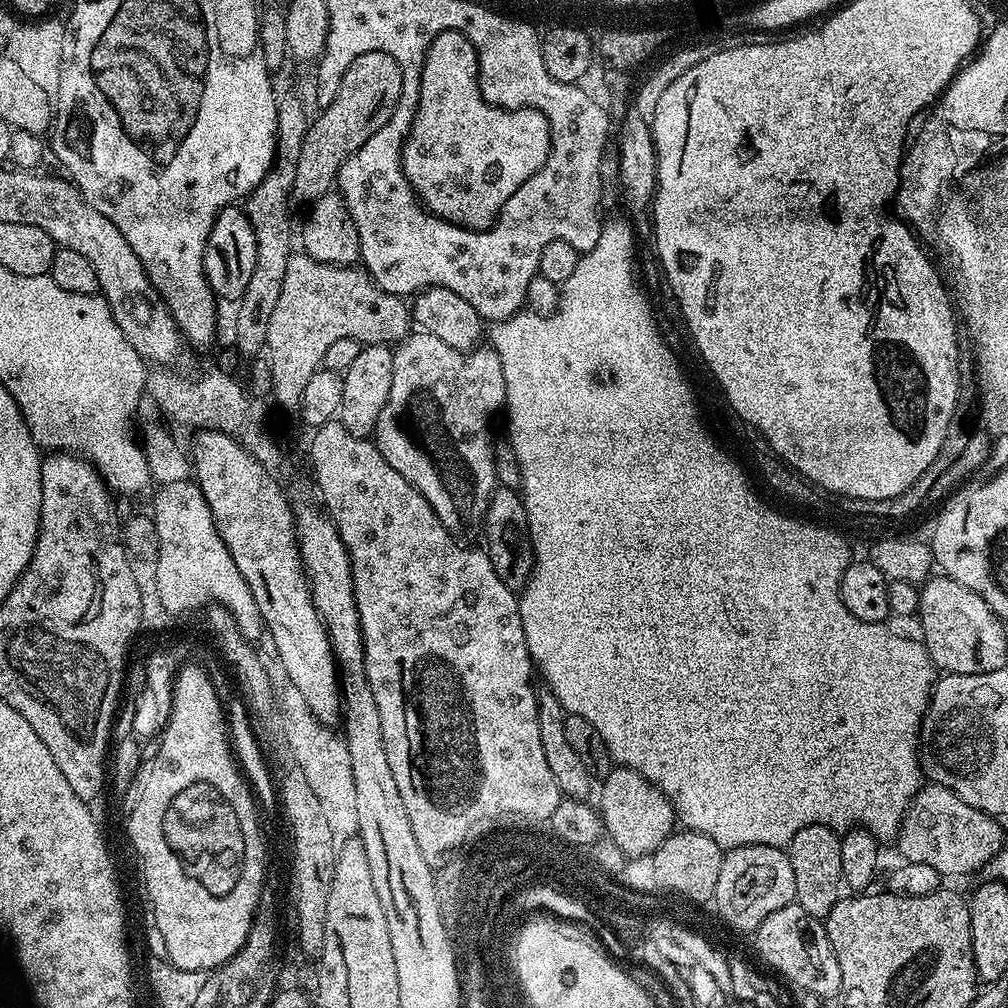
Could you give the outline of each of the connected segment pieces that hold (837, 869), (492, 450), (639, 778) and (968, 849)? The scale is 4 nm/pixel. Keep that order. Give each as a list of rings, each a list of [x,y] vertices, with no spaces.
[[[825,824],[806,826],[798,830],[798,834],[794,834],[786,851],[790,866],[794,866],[795,903],[800,904],[806,914],[826,918],[842,896],[842,850],[837,829],[828,828]]]
[[[416,330],[395,345],[392,357],[394,358],[394,382],[390,382],[390,398],[386,402],[386,406],[382,406],[382,414],[376,423],[374,433],[376,447],[380,449],[382,458],[386,458],[386,462],[390,462],[390,466],[394,466],[394,470],[398,470],[398,474],[402,474],[402,478],[406,478],[406,482],[410,482],[420,491],[422,498],[426,498],[426,502],[430,502],[434,514],[438,514],[442,526],[449,532],[460,534],[463,528],[472,528],[475,524],[476,527],[483,525],[492,491],[498,487],[496,483],[497,445],[492,444],[491,428],[492,419],[496,415],[498,417],[501,415],[504,407],[504,391],[506,390],[506,382],[502,378],[502,362],[498,358],[498,354],[490,346],[477,346],[471,352],[459,352],[454,350],[454,346],[446,346],[446,342],[442,342],[442,338],[434,338],[434,334]]]
[[[616,766],[599,787],[600,817],[605,826],[612,828],[612,837],[620,840],[620,848],[628,848],[631,854],[648,855],[658,850],[658,846],[662,846],[662,842],[672,835],[677,823],[676,811],[672,809],[671,802],[642,774]]]
[[[925,783],[916,793],[903,820],[900,821],[900,830],[894,837],[894,845],[900,851],[899,859],[904,862],[922,862],[922,866],[934,866],[934,870],[940,872],[941,877],[968,876],[971,872],[979,873],[1000,852],[1000,848],[1006,843],[1006,836],[1000,829],[1001,821],[988,816],[982,810],[962,802],[958,794],[954,794],[949,788],[943,788],[941,784]]]

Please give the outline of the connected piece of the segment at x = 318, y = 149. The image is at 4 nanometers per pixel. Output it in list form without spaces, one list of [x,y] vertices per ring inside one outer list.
[[[367,52],[346,70],[342,82],[338,86],[338,94],[334,94],[334,102],[323,105],[320,117],[313,119],[308,126],[308,133],[302,142],[302,150],[298,154],[298,170],[294,170],[294,184],[291,199],[305,206],[316,203],[318,198],[333,191],[336,175],[340,168],[394,114],[394,106],[398,106],[398,98],[402,94],[402,70],[398,62],[385,52]]]

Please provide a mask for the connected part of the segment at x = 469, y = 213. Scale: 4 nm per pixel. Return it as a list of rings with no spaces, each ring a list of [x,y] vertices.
[[[457,29],[445,30],[445,32],[438,34],[434,38],[434,42],[430,42],[428,52],[424,56],[424,65],[418,77],[418,95],[414,122],[410,126],[408,137],[404,140],[404,149],[402,150],[404,177],[408,179],[409,186],[411,186],[420,203],[424,205],[427,211],[441,216],[442,219],[448,220],[460,228],[468,228],[470,231],[480,232],[484,229],[490,229],[496,223],[496,219],[500,217],[500,212],[506,206],[506,202],[510,202],[514,190],[518,190],[518,186],[522,186],[522,182],[526,182],[526,178],[530,178],[534,174],[538,174],[538,170],[542,170],[542,166],[546,162],[551,149],[552,131],[550,130],[550,122],[539,110],[536,108],[499,108],[490,102],[486,102],[486,98],[480,89],[478,54],[465,32],[460,32]]]

